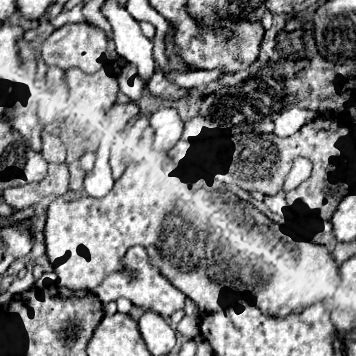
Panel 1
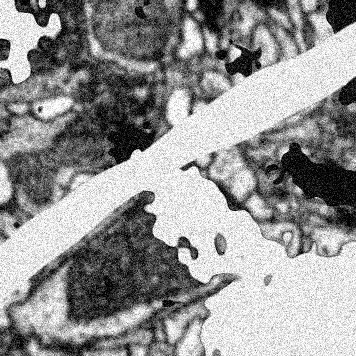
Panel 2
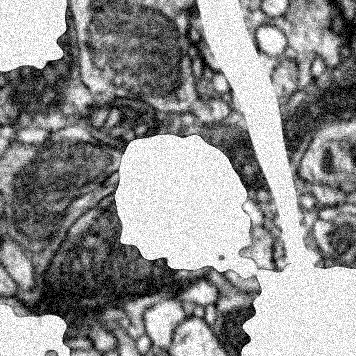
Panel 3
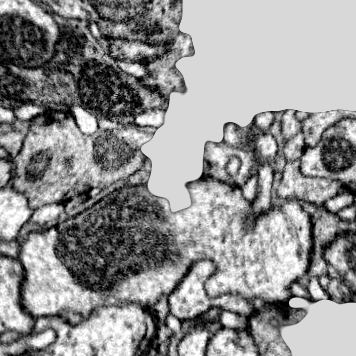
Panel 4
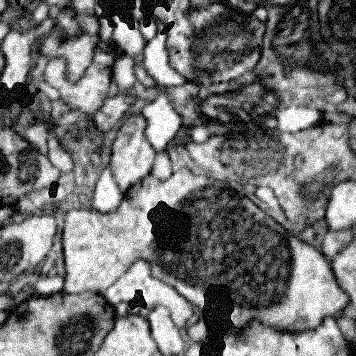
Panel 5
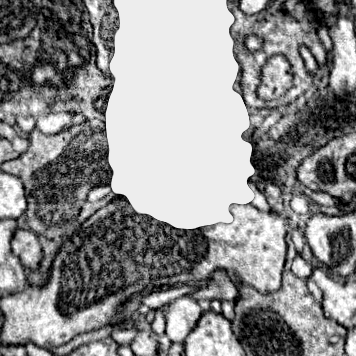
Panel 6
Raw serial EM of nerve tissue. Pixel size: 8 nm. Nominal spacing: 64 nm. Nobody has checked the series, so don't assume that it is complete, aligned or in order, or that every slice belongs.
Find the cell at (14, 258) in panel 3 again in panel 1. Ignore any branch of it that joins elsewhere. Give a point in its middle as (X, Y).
(342, 251)

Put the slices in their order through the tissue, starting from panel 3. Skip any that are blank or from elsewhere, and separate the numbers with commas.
3, 6, 2, 5, 1, 4

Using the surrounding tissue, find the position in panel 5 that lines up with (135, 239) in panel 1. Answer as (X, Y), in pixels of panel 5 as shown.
(144, 250)

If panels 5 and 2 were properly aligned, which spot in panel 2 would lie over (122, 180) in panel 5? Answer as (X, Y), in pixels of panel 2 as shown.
(239, 190)

